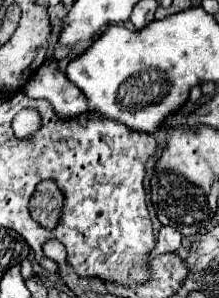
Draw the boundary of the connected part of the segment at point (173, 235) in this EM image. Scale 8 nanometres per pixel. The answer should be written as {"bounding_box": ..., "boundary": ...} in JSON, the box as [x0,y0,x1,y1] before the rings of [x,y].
{"bounding_box":[151,227,183,257],"boundary":[[[161,227],[157,233],[157,245],[151,251],[151,257],[159,257],[163,253],[177,251],[181,247],[181,241],[183,241],[183,235],[175,227]]]}

